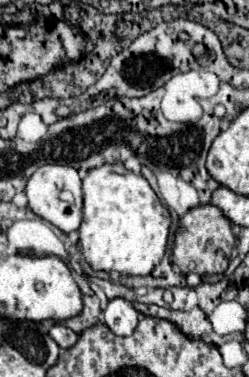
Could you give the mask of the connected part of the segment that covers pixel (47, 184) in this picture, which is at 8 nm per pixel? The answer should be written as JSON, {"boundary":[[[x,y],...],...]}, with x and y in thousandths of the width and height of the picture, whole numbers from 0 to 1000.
{"boundary":[[[177,435],[120,467],[96,509],[112,520],[120,557],[137,568],[153,568],[161,578],[209,589],[217,599],[233,599],[265,621],[321,605],[321,589],[329,589],[329,477],[321,477],[305,446],[249,440],[249,435]]]}

